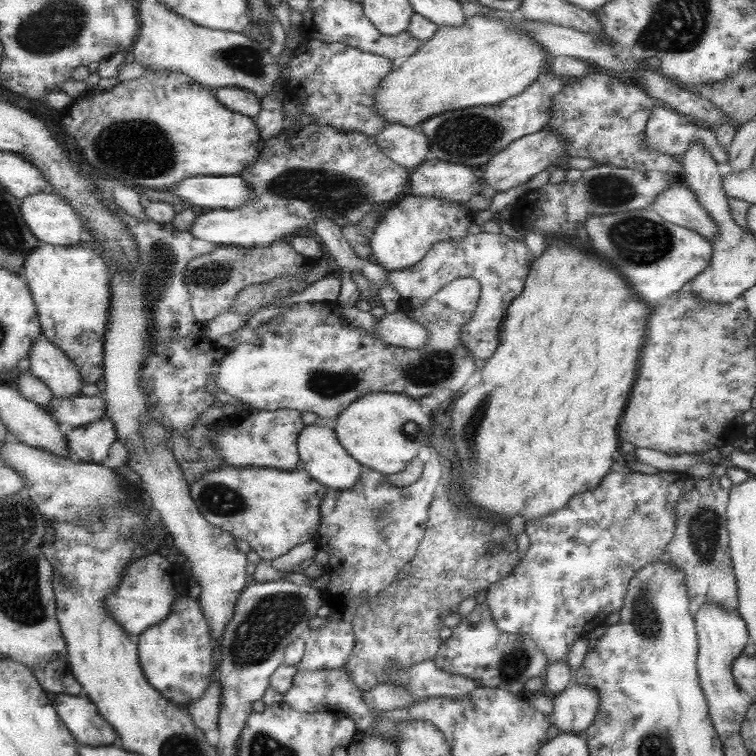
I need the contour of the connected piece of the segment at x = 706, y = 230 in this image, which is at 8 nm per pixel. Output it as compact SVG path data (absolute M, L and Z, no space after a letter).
M679 177L673 178L671 186L654 198L650 209L662 220L689 228L711 243L718 236L718 225L700 205L692 189L688 189Z

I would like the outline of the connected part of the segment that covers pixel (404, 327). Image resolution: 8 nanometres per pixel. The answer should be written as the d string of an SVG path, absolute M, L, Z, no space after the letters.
M403 308L393 313L386 313L376 318L374 331L380 342L400 348L422 348L428 340L426 327L420 321L410 318Z

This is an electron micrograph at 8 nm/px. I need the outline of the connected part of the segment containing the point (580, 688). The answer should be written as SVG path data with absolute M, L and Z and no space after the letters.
M571 683L563 692L556 694L553 700L551 722L558 727L560 733L583 735L598 714L598 704L600 704L598 688Z

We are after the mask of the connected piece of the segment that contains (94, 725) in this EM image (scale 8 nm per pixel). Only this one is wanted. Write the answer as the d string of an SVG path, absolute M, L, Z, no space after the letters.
M84 694L54 696L54 708L70 734L81 744L89 747L117 745L118 734L98 714L94 704Z

